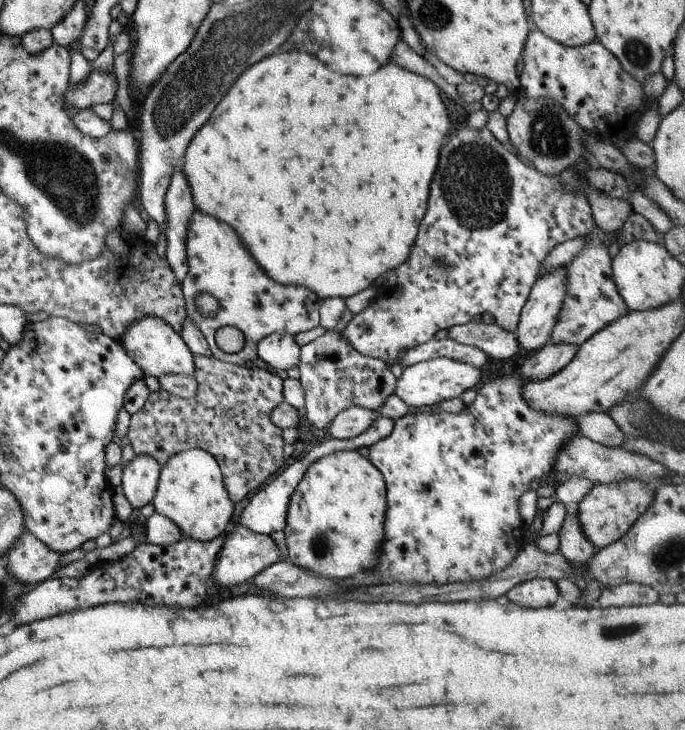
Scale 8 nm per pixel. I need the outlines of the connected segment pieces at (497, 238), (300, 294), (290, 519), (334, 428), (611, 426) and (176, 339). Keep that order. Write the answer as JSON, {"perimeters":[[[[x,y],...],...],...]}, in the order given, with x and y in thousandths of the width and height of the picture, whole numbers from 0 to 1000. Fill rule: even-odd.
{"perimeters":[[[[682,173],[672,178],[663,175],[655,184],[658,184],[658,186],[650,192],[650,197],[647,197],[647,203],[644,203],[644,208],[641,208],[641,225],[638,225],[635,241],[632,241],[629,255],[626,255],[626,279],[623,279],[623,290],[620,290],[620,296],[618,296],[618,301],[615,301],[615,307],[612,307],[612,318],[609,319],[606,332],[601,334],[596,355],[588,362],[559,375],[562,381],[574,378],[574,384],[577,384],[580,389],[585,389],[588,405],[585,405],[585,408],[559,405],[561,389],[558,389],[547,408],[545,408],[528,426],[517,430],[507,447],[504,447],[498,455],[508,466],[508,470],[512,471],[524,485],[558,493],[568,501],[574,497],[580,497],[578,495],[594,478],[601,478],[603,475],[616,473],[619,468],[632,464],[632,458],[635,458],[638,452],[654,451],[661,445],[674,445],[685,440],[695,438],[705,427],[717,430],[721,442],[731,449],[731,452],[739,452],[750,458],[759,437],[759,425],[769,411],[774,395],[790,375],[791,360],[799,348],[801,348],[804,338],[813,337],[839,325],[854,325],[870,312],[858,274],[854,273],[854,270],[822,262],[812,242],[793,241],[772,225],[765,226],[761,219],[755,218],[753,212],[737,205],[734,199],[720,189],[717,181],[711,178],[711,174],[705,174],[702,178],[691,178]],[[556,414],[562,414],[565,422],[553,422]]],[[[283,285],[273,303],[269,336],[274,368],[263,393],[272,433],[296,456],[308,488],[317,493],[358,503],[378,496],[374,471],[384,462],[396,456],[416,456],[429,462],[464,445],[469,410],[450,395],[412,390],[394,382],[333,307]],[[296,400],[311,405],[317,414],[312,433],[295,433],[285,423],[283,405]],[[320,447],[343,447],[352,453],[356,463],[352,482],[326,485],[314,474],[311,458]]],[[[496,616],[458,630],[442,648],[422,681],[415,722],[416,766],[441,779],[463,784],[469,790],[498,793],[520,784],[545,781],[556,748],[558,718],[564,695],[559,651],[533,625]]],[[[511,555],[486,573],[477,584],[477,592],[486,600],[509,603],[533,592],[553,570],[550,563]]],[[[857,566],[839,575],[842,595],[885,612],[904,612],[911,604],[909,593],[885,566]]],[[[212,432],[196,438],[172,467],[185,488],[206,505],[209,515],[229,518],[235,514],[260,512],[279,516],[283,512],[282,485],[260,455],[236,436]]]]}

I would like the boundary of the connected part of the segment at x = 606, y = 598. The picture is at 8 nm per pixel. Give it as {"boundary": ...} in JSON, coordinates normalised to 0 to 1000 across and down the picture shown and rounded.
{"boundary":[[[909,799],[883,804],[872,823],[877,832],[923,832],[961,825],[961,811],[933,799]]]}

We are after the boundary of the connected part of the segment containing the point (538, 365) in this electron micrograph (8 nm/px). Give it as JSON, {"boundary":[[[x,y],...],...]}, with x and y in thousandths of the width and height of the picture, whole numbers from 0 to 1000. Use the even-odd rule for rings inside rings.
{"boundary":[[[800,468],[781,485],[766,490],[759,501],[761,515],[766,522],[791,522],[815,511],[839,488],[838,473]]]}

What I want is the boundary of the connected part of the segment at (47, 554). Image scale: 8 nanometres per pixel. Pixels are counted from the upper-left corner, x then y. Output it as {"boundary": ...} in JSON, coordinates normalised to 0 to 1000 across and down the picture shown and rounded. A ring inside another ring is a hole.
{"boundary":[[[35,726],[3,770],[22,796],[34,804],[45,804],[83,781],[86,762],[57,742],[48,730]]]}

